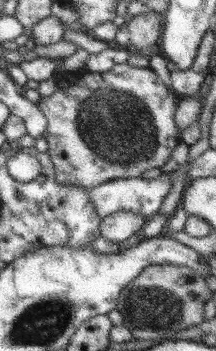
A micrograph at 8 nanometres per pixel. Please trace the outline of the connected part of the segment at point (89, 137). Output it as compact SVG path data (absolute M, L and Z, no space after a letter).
M126 62L105 73L64 70L55 85L54 94L40 98L38 106L47 120L43 137L48 142L47 153L55 168L55 179L64 186L88 189L113 178L141 177L145 170L162 168L180 142L174 121L179 100L149 67L132 67Z

